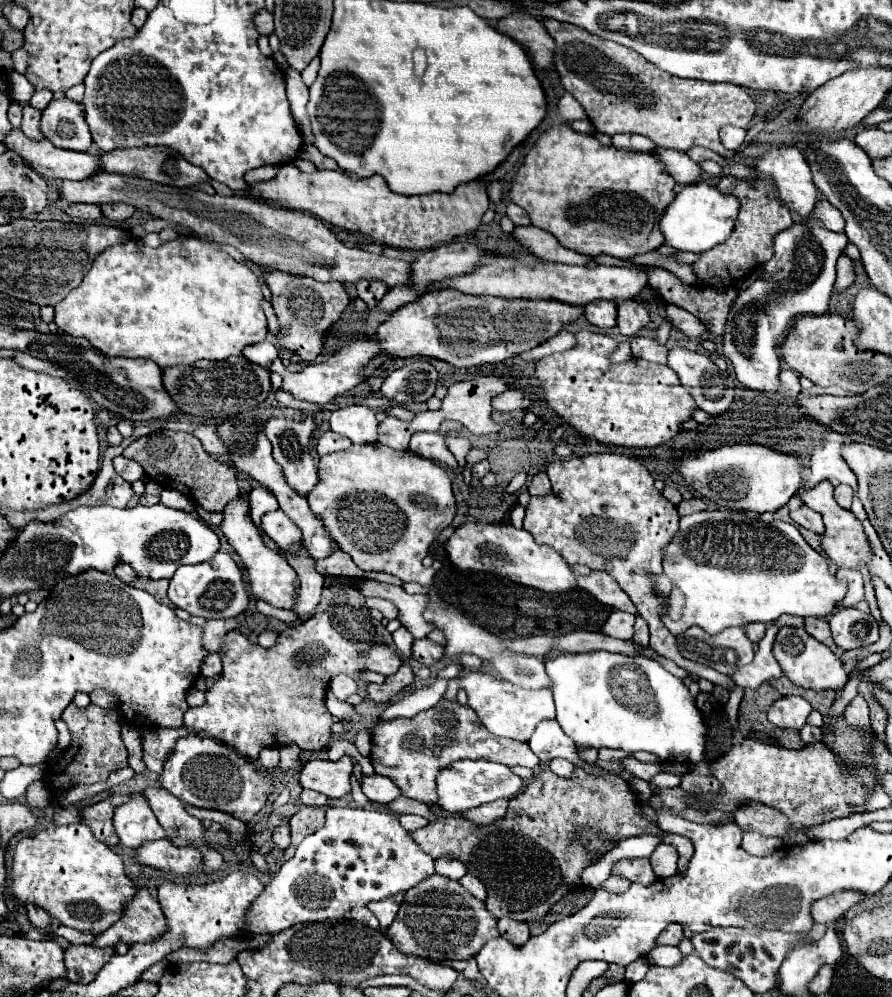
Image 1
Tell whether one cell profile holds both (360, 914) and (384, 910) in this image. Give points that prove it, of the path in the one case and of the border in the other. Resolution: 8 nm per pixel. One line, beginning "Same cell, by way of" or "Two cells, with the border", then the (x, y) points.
Two cells, with the border (367, 907), (376, 916), (376, 919), (378, 919), (380, 924), (380, 931)

